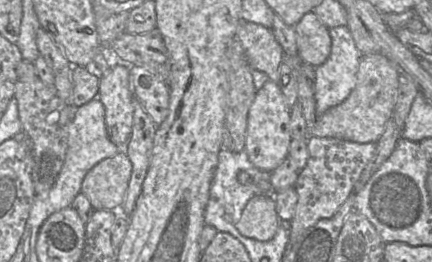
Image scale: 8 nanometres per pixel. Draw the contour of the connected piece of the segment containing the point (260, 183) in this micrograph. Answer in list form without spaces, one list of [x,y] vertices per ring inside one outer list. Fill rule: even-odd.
[[[222,148],[219,151],[218,164],[209,191],[209,200],[204,213],[204,224],[214,227],[217,231],[229,230],[237,237],[243,236],[236,228],[236,224],[248,201],[261,194],[272,194],[270,173],[255,167],[250,162],[245,150],[235,153]],[[241,171],[246,171],[252,177],[253,183],[247,185],[239,183],[237,175]],[[228,208],[232,208],[232,211],[234,211],[231,212],[234,213],[233,218],[223,214]]]

